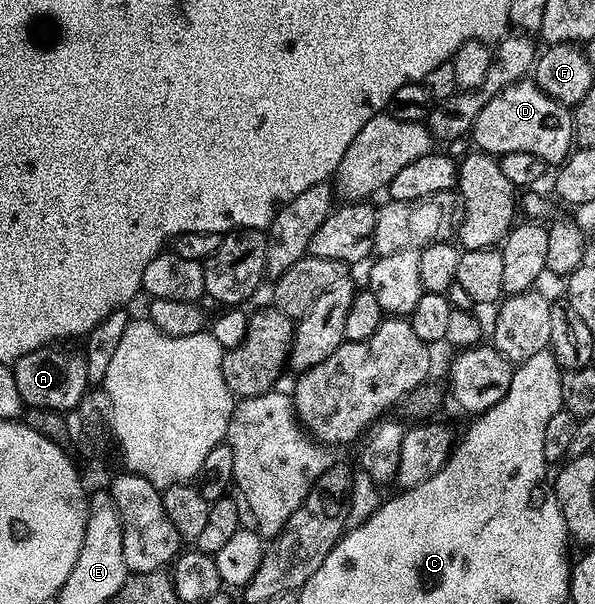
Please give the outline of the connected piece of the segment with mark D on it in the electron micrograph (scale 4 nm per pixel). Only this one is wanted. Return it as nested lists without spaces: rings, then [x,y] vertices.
[[[532,79],[517,80],[507,86],[499,94],[495,94],[479,110],[479,118],[475,118],[475,126],[471,133],[480,151],[500,158],[503,154],[518,152],[519,154],[535,154],[535,158],[545,161],[549,166],[560,166],[575,148],[573,139],[573,114],[555,102]]]

